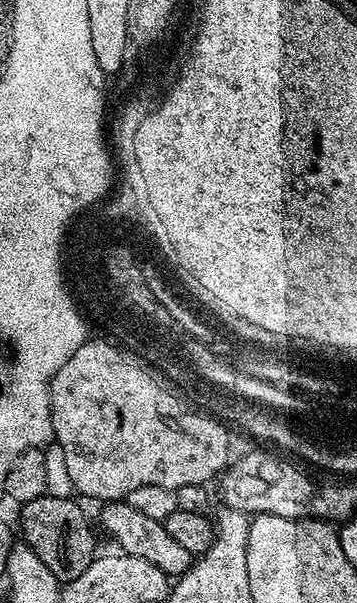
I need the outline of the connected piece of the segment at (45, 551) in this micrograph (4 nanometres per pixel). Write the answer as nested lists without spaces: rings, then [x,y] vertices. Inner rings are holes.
[[[46,493],[20,506],[22,540],[31,546],[57,581],[66,585],[86,571],[97,555],[95,537],[80,505],[67,497]]]

